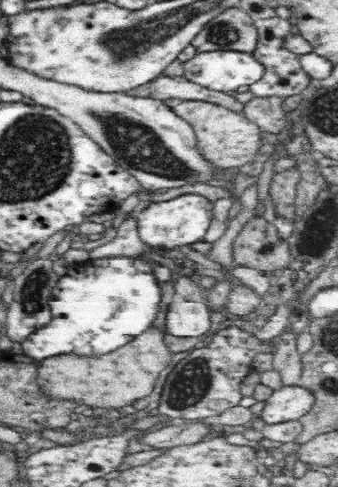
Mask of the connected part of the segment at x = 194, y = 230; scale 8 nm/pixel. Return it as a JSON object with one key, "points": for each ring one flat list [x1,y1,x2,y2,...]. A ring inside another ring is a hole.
{"points":[[185,194,168,202,150,203,137,213,136,226,140,240,162,253,163,250,179,250,180,247,202,241,212,218,213,204,208,199,202,195]]}

